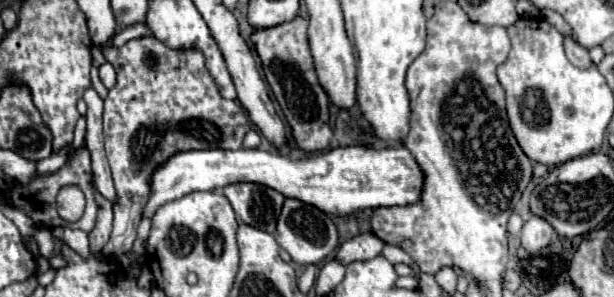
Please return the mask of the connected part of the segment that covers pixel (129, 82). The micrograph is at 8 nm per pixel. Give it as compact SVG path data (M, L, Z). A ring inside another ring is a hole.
M148 34L130 40L120 48L100 46L100 50L104 58L116 68L118 74L116 86L108 92L104 100L104 146L116 188L116 202L114 202L114 230L102 252L104 256L120 256L132 248L136 228L142 220L144 206L150 198L152 174L158 166L162 166L176 152L184 150L210 150L210 148L238 150L242 146L246 132L252 126L240 102L224 100L220 96L216 82L212 80L212 76L208 76L202 52L196 52L196 48L188 48L188 52L174 50L168 48L164 42L156 40L152 34Z

